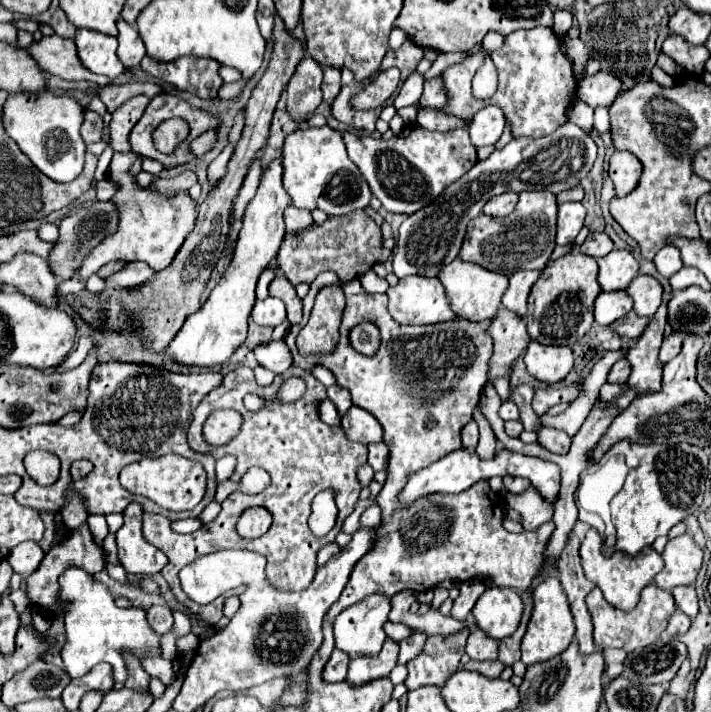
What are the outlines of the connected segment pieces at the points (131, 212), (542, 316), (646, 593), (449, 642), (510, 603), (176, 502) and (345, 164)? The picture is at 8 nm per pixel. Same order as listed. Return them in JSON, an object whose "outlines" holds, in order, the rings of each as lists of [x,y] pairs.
{"outlines":[[[[114,154],[110,162],[108,180],[116,186],[116,194],[110,202],[116,202],[120,206],[120,226],[116,234],[110,234],[92,248],[92,254],[84,258],[84,266],[76,270],[76,276],[86,280],[90,274],[94,274],[102,264],[112,260],[132,262],[140,260],[152,266],[154,270],[166,268],[178,248],[182,246],[184,238],[192,232],[196,216],[198,216],[198,204],[190,198],[188,190],[184,194],[172,194],[172,198],[160,198],[160,194],[152,194],[152,190],[142,188],[134,174],[130,174],[130,168],[136,160],[136,154]]],[[[572,252],[558,260],[548,262],[548,266],[542,270],[542,276],[532,286],[528,298],[528,314],[524,320],[530,338],[538,340],[540,344],[554,346],[572,346],[576,340],[580,340],[594,322],[592,304],[594,298],[600,294],[596,274],[598,274],[596,260],[580,252]]],[[[648,584],[642,590],[640,602],[634,610],[630,612],[622,612],[618,608],[614,608],[612,604],[608,604],[602,598],[602,590],[594,588],[588,598],[586,598],[592,622],[594,622],[594,642],[598,648],[624,648],[626,652],[632,652],[636,648],[644,648],[648,644],[652,644],[666,628],[668,618],[672,616],[672,612],[676,610],[674,604],[674,596],[662,588],[658,588],[656,584]]],[[[462,630],[450,636],[430,636],[422,652],[406,664],[408,678],[406,688],[416,690],[420,686],[444,686],[450,674],[460,668],[460,658],[466,648],[470,630]]],[[[488,588],[476,602],[472,614],[476,626],[490,638],[502,640],[516,632],[524,612],[522,596],[512,588]]],[[[166,454],[158,458],[144,458],[140,462],[126,466],[120,472],[120,484],[128,492],[146,496],[166,510],[182,512],[182,510],[192,510],[202,500],[206,490],[206,472],[198,462],[192,462],[178,454]]],[[[330,126],[322,128],[298,128],[288,138],[284,140],[284,150],[282,150],[282,164],[284,164],[284,190],[290,194],[292,204],[296,208],[320,208],[330,216],[342,216],[348,214],[356,208],[364,208],[370,198],[370,188],[364,182],[362,174],[356,170],[356,164],[348,158],[346,146],[342,140],[342,134],[332,130]]]]}

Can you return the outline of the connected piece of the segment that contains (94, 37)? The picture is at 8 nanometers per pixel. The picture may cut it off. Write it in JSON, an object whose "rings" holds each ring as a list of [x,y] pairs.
{"rings":[[[76,30],[76,48],[80,62],[94,74],[108,76],[114,80],[124,72],[122,62],[116,56],[116,38],[92,30]]]}

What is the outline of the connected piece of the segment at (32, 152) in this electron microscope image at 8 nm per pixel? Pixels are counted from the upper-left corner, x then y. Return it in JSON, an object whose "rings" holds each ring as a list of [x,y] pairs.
{"rings":[[[50,90],[40,94],[10,94],[4,102],[2,122],[8,136],[48,178],[56,182],[72,182],[82,172],[86,144],[80,136],[80,126],[84,122],[84,110],[74,98]]]}

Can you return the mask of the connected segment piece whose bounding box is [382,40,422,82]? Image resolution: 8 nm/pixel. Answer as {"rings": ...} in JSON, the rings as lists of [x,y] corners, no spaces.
{"rings":[[[406,40],[398,50],[388,52],[388,54],[384,56],[382,68],[390,68],[390,66],[400,68],[400,72],[402,72],[400,82],[404,82],[404,80],[416,70],[416,66],[418,66],[420,60],[422,60],[422,50],[420,50],[420,46],[416,46],[414,42],[408,42],[408,40]]]}

